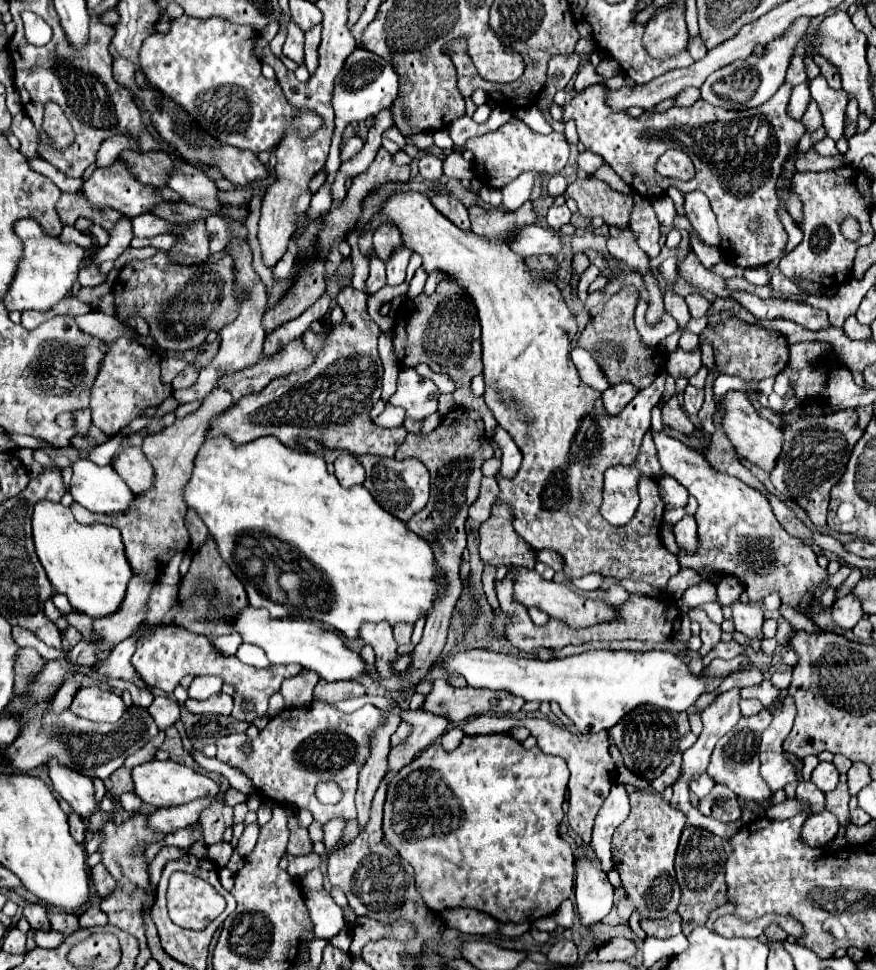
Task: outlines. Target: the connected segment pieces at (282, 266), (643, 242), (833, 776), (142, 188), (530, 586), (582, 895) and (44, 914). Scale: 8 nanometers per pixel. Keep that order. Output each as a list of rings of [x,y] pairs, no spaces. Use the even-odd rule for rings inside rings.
[[[292,235],[290,237],[290,243],[288,243],[288,251],[284,253],[284,257],[276,263],[276,267],[272,269],[274,271],[274,277],[278,277],[278,279],[286,279],[288,275],[290,275],[290,269],[292,269],[292,265],[294,265],[294,257],[296,257],[296,235]]]
[[[632,193],[632,199],[634,199],[634,211],[630,217],[630,229],[636,233],[638,245],[646,251],[650,259],[654,259],[660,253],[660,245],[658,245],[660,223],[646,197]]]
[[[820,761],[818,767],[812,771],[810,781],[822,791],[822,793],[830,793],[832,789],[836,789],[838,785],[838,771],[832,763],[824,763]]]
[[[124,163],[98,167],[82,187],[84,197],[94,205],[110,205],[126,217],[148,213],[162,197],[150,187],[136,181]]]
[[[512,567],[510,573],[514,575],[514,599],[516,601],[520,601],[526,607],[538,607],[540,611],[548,613],[550,617],[564,621],[568,627],[592,627],[596,623],[618,619],[618,613],[610,603],[580,597],[570,587],[558,585],[554,581],[546,581],[536,571],[530,571],[530,569],[524,569],[524,567]]]
[[[576,861],[574,897],[582,925],[592,927],[600,923],[612,911],[612,895],[614,887],[610,885],[606,873],[600,869],[598,861]]]
[[[26,905],[24,907],[24,917],[28,919],[32,929],[42,929],[42,931],[50,929],[48,911],[44,907],[40,907],[40,905]]]

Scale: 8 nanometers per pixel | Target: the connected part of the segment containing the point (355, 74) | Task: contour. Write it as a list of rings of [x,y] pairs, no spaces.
[[[356,49],[344,63],[342,71],[336,77],[336,85],[334,85],[334,93],[332,93],[332,107],[336,113],[336,129],[334,129],[334,137],[330,146],[328,159],[325,163],[327,169],[326,183],[318,189],[318,193],[312,195],[310,207],[308,207],[308,217],[318,219],[322,215],[326,215],[330,211],[332,199],[330,199],[330,187],[334,183],[336,173],[338,173],[340,162],[340,143],[342,143],[342,133],[344,129],[360,119],[368,119],[370,115],[376,115],[382,109],[388,109],[392,105],[392,101],[398,95],[398,75],[394,73],[394,69],[380,59],[378,55],[372,55],[366,49]]]

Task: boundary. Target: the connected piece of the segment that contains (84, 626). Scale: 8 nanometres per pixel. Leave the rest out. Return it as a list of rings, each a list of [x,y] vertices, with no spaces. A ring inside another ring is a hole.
[[[72,611],[72,613],[64,615],[64,619],[66,619],[72,627],[76,627],[76,629],[84,635],[84,639],[88,639],[88,641],[96,641],[96,635],[92,633],[92,619],[90,619],[90,617],[86,617],[84,613],[76,613],[76,611]]]

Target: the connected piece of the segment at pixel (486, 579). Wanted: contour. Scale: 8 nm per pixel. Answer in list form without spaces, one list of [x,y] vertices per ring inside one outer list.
[[[486,567],[484,575],[482,575],[482,583],[484,583],[484,593],[488,597],[488,603],[492,609],[500,611],[500,603],[496,599],[496,591],[494,591],[494,579],[496,579],[496,569],[494,567]]]

